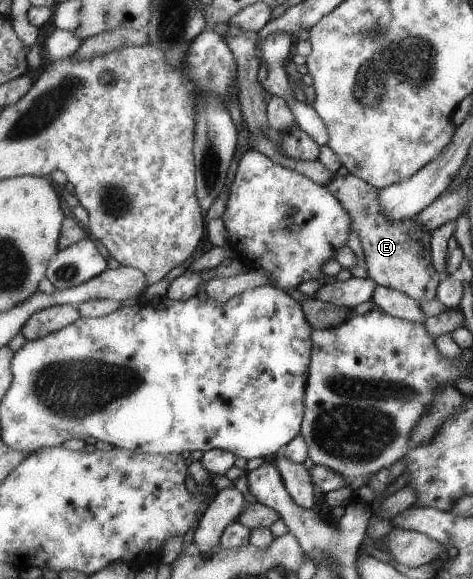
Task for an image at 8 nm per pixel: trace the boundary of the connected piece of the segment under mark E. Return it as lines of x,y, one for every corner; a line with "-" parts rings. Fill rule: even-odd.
349,173
346,176
333,174
324,188
333,194
348,212
351,228
357,233
364,253
362,265
366,275
377,286
400,291
417,303
436,297
436,288
439,287
441,277
433,267
430,256
431,233
424,230
418,222
417,215
401,221
386,218
381,214
377,189

